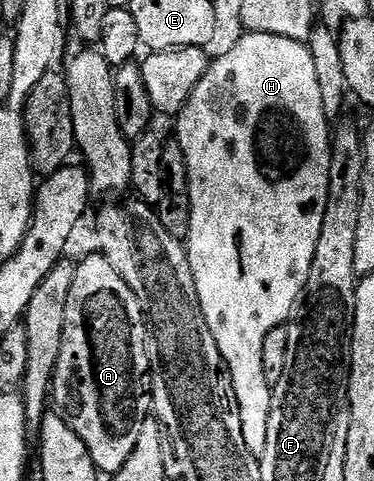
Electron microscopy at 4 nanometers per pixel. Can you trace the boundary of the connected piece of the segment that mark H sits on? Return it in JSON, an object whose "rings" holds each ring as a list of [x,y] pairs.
{"rings":[[[245,32],[242,35],[242,38],[226,54],[221,54],[218,58],[214,57],[210,61],[203,80],[195,84],[195,92],[191,92],[187,104],[181,113],[176,115],[175,141],[183,148],[189,173],[191,220],[187,249],[191,272],[195,276],[197,285],[199,304],[207,320],[207,328],[211,328],[211,336],[215,336],[215,344],[223,356],[225,368],[233,378],[233,391],[237,397],[239,416],[243,424],[243,440],[247,440],[247,448],[251,448],[251,452],[259,456],[263,452],[263,444],[267,444],[267,416],[271,416],[273,395],[271,387],[263,376],[263,340],[267,338],[267,332],[271,332],[276,326],[285,326],[292,319],[301,301],[301,294],[305,290],[307,276],[311,272],[315,244],[319,244],[319,231],[323,229],[323,212],[327,212],[327,188],[331,176],[331,120],[323,112],[323,95],[319,92],[315,60],[311,60],[311,52],[306,43],[270,34]]]}

